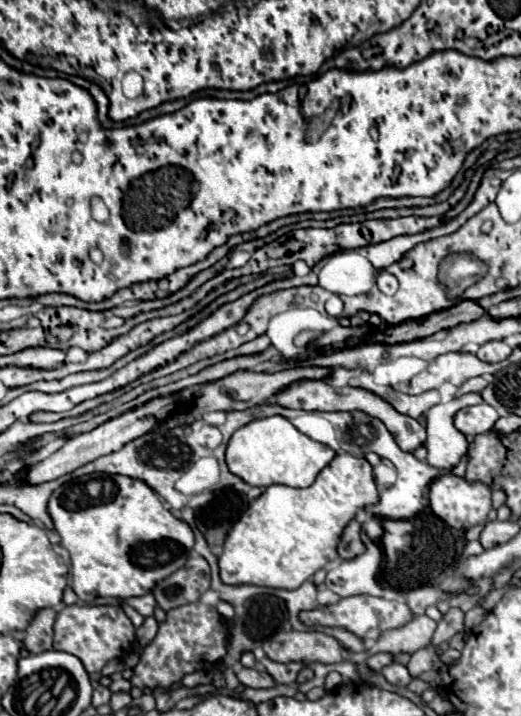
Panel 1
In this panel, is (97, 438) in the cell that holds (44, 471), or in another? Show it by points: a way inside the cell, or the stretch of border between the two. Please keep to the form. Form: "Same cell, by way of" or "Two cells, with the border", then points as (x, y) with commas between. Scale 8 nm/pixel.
Same cell, by way of (68, 451)

